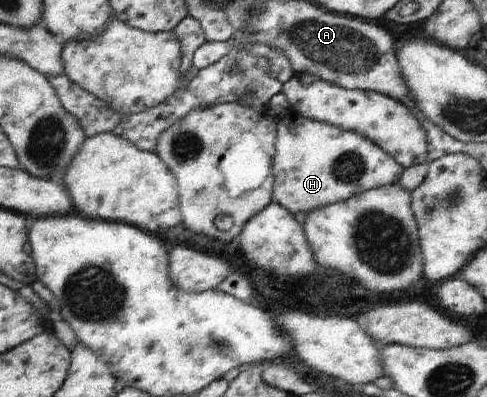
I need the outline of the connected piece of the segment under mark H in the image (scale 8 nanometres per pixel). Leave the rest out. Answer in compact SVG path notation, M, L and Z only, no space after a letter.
M295 111L278 113L277 121L272 197L273 202L291 214L309 214L311 210L347 200L350 196L398 183L403 174L403 166L391 155L355 131L317 122Z

